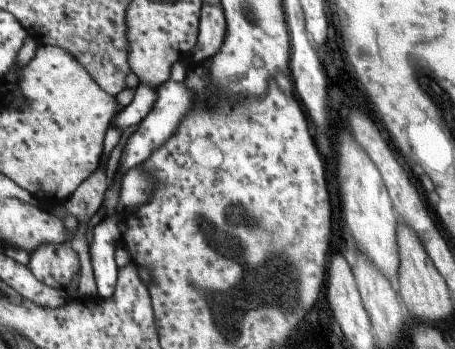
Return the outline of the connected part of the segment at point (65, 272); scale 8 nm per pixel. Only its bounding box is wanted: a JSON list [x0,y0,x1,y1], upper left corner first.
[27,242,80,291]

